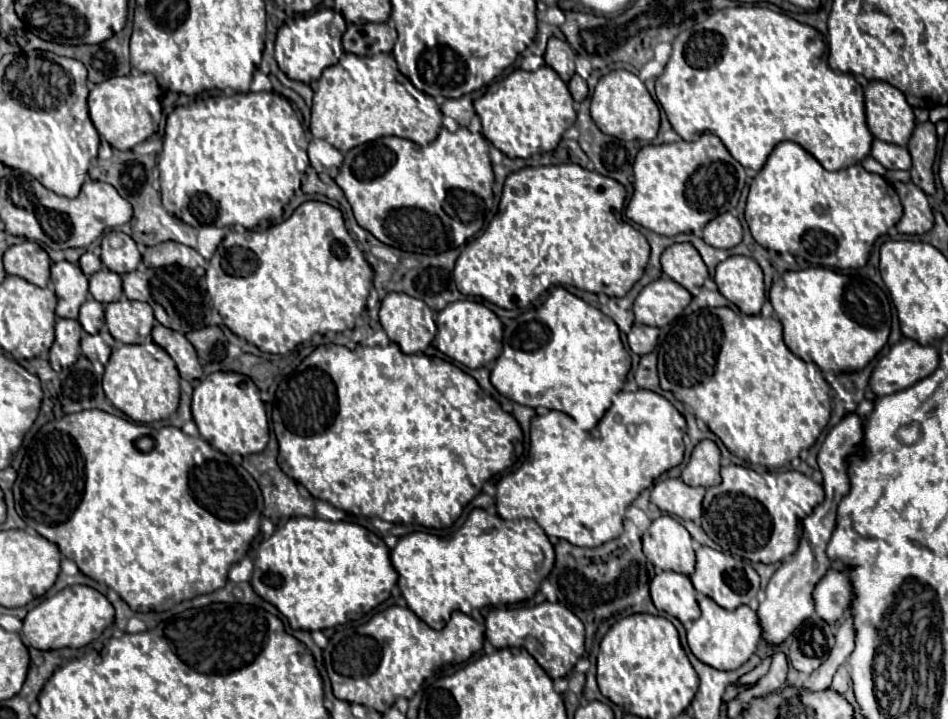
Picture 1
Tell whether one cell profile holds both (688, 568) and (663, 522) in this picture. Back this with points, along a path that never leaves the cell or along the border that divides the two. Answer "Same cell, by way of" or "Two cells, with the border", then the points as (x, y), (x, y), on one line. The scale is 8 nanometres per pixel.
Same cell, by way of (684, 559)

